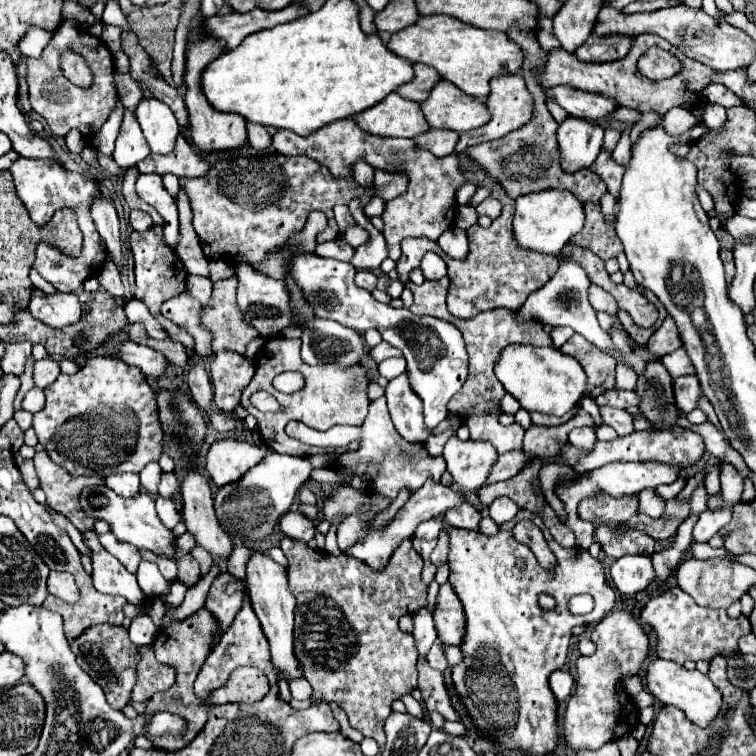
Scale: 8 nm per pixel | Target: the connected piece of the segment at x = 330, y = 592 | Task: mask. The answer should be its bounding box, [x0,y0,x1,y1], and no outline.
[281,537,427,747]

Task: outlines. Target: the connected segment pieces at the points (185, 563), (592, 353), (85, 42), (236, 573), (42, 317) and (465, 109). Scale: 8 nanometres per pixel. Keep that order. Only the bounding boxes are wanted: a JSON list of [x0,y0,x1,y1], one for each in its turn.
[[177,555,199,587],[561,337,615,395],[27,21,115,137],[227,545,251,579],[29,289,83,327],[421,81,489,131]]

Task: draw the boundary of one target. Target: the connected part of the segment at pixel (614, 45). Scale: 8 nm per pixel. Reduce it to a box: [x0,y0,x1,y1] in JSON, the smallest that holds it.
[577,35,633,63]

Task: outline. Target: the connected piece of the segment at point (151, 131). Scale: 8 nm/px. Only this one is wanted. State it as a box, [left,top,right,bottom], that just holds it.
[137,99,179,151]

